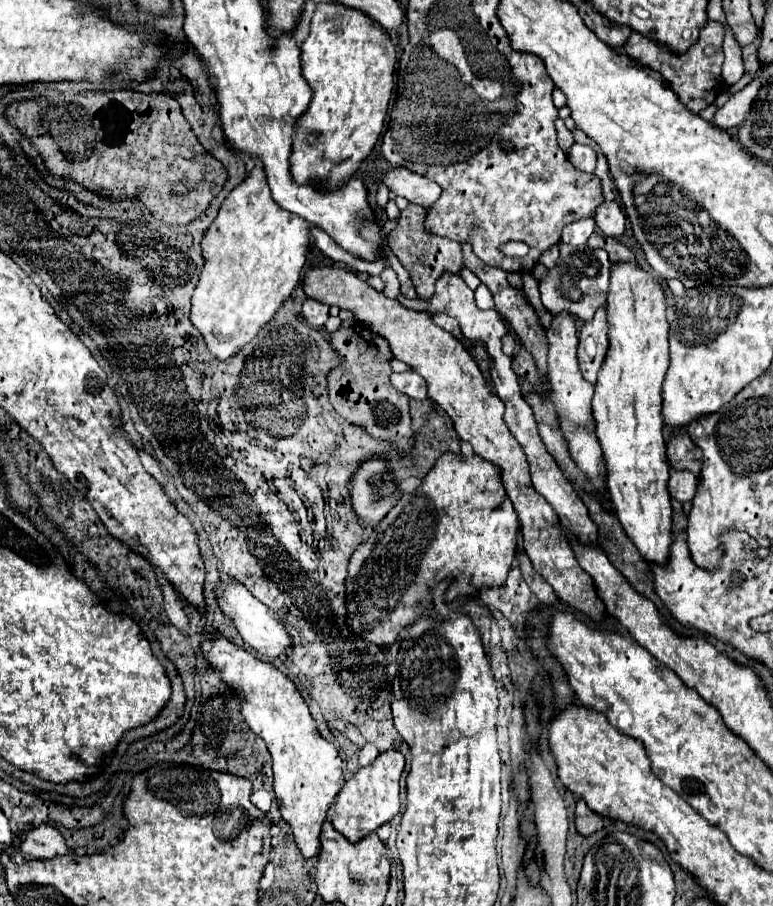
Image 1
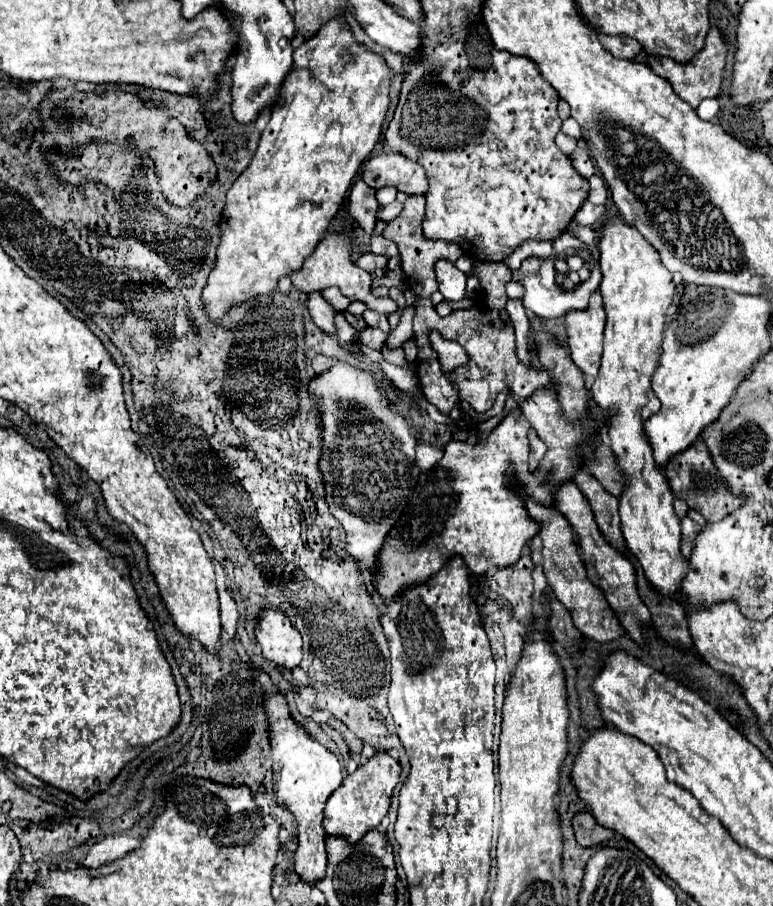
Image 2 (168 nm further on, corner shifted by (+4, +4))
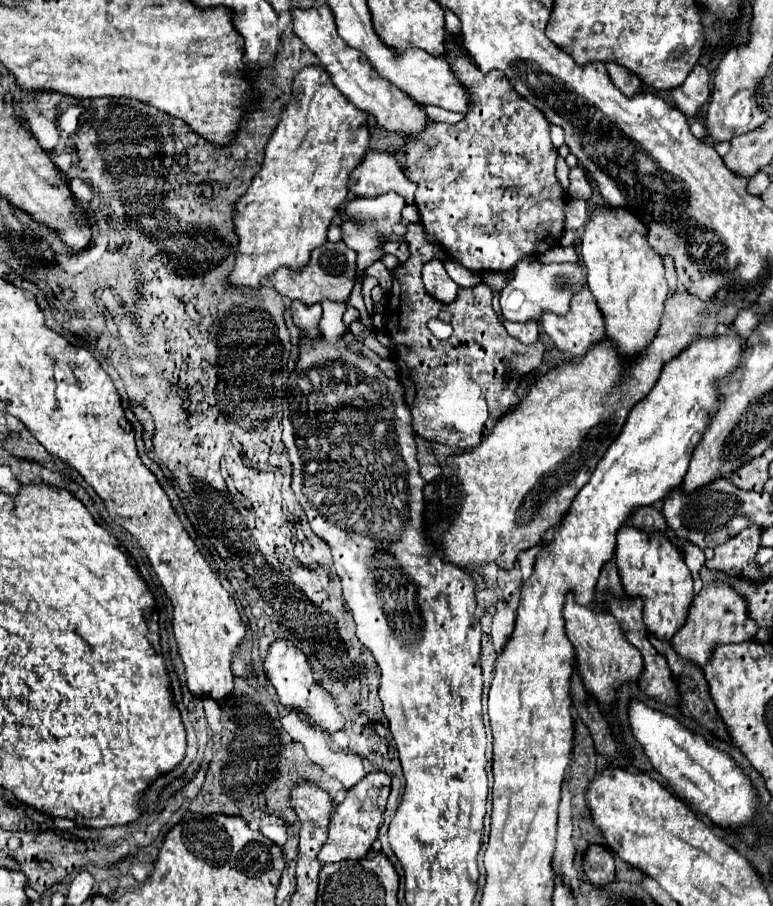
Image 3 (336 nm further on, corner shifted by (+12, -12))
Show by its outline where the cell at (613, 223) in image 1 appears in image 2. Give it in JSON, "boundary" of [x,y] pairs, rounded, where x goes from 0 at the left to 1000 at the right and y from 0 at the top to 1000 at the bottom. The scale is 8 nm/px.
{"boundary":[[[757,222],[753,230],[745,234],[745,245],[750,249],[766,249],[768,245],[774,245],[781,238],[781,234],[784,234],[781,227],[768,227],[768,225]]]}

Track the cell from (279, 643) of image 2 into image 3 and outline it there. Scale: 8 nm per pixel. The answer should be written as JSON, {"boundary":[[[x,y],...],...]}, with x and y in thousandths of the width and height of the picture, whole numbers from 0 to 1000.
{"boundary":[[[357,706],[357,709],[349,711],[347,722],[342,726],[342,744],[352,753],[352,757],[357,759],[357,766],[360,766],[362,777],[367,777],[373,781],[388,781],[404,795],[409,795],[422,808],[442,806],[445,792],[435,784],[435,777],[432,777],[429,768],[424,768],[422,764],[417,764],[409,757],[406,746],[404,746],[404,740],[401,740],[401,735],[396,731],[393,720],[386,713],[380,713],[375,706]]]}

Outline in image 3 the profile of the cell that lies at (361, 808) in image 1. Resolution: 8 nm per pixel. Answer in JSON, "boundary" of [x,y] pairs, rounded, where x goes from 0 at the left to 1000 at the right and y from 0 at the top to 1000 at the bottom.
{"boundary":[[[479,852],[458,870],[453,870],[448,874],[448,881],[435,890],[432,901],[427,903],[424,927],[419,929],[419,936],[414,938],[411,949],[422,954],[422,951],[471,947],[489,923],[489,912],[499,894],[502,876],[505,876],[505,857],[499,852]]]}

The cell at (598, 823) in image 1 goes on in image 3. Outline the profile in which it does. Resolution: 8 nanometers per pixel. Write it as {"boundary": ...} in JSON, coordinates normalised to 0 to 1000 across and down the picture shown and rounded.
{"boundary":[[[766,932],[753,947],[753,958],[766,976],[784,976],[794,971],[794,945],[781,934]]]}

